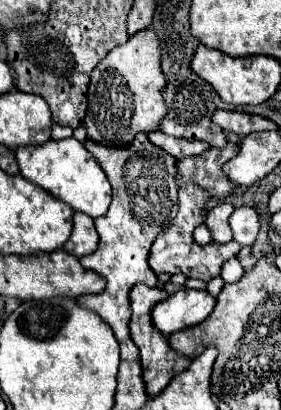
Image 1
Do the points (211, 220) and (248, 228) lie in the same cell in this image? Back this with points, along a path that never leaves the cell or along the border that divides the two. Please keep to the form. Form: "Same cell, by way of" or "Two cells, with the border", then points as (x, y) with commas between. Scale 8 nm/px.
Two cells, with the border (232, 241), (232, 229), (230, 228), (229, 219), (232, 215), (232, 212), (234, 212), (236, 205)

